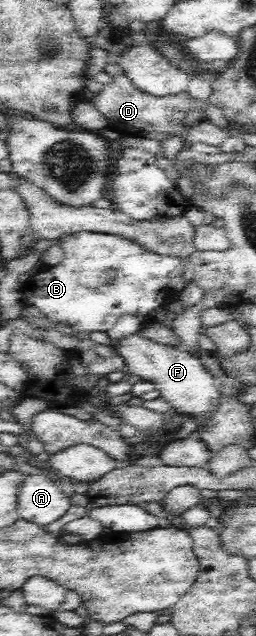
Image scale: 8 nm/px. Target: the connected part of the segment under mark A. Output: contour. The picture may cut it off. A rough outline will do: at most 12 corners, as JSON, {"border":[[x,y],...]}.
{"border":[[26,474],[17,518],[44,529],[70,508],[59,477]]}

